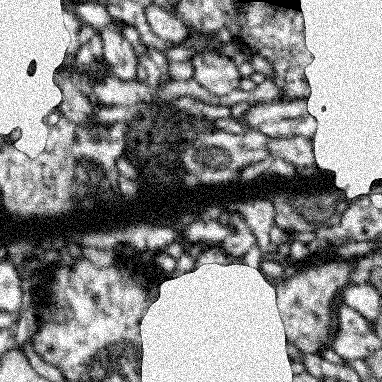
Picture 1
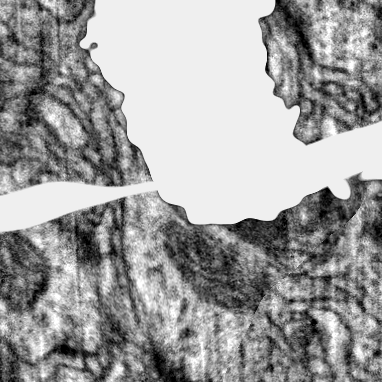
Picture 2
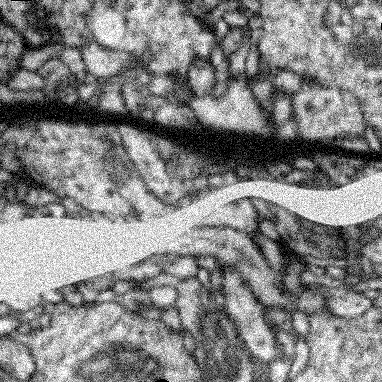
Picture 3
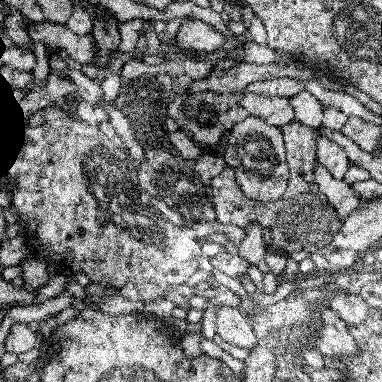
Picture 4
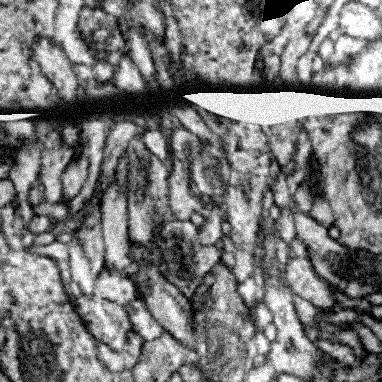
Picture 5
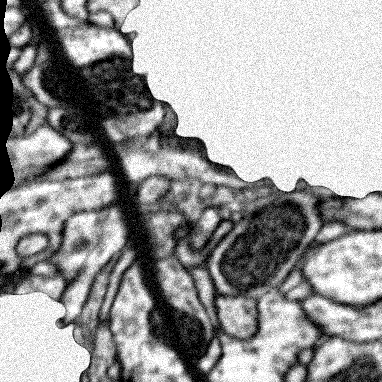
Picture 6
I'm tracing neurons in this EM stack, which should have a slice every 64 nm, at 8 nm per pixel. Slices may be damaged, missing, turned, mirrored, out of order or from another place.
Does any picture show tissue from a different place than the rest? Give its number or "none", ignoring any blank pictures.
6

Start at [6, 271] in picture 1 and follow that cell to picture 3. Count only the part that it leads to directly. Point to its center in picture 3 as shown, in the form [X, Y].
[15, 359]

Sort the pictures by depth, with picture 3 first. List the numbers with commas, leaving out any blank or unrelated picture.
3, 5, 2, 4, 1

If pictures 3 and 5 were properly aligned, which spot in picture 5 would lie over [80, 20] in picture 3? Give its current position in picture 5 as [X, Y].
[33, 54]

